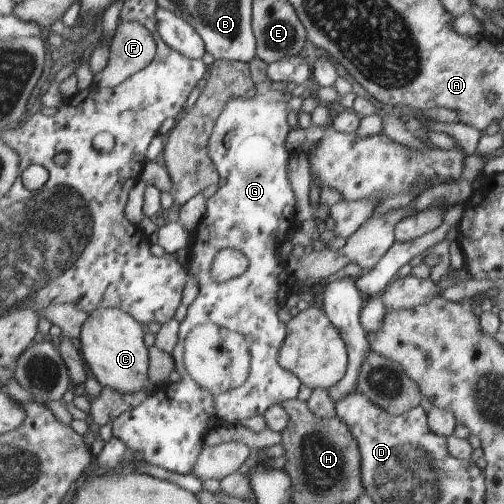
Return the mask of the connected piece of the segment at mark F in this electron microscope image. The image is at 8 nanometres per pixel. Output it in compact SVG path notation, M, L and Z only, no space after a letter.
M136 21L118 23L110 47L108 64L93 77L91 89L115 88L155 60L158 44L152 31Z

